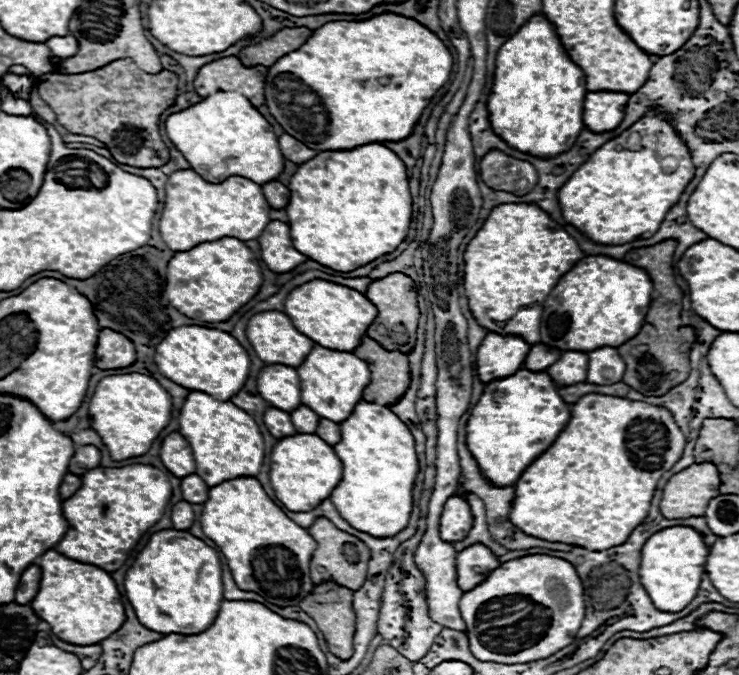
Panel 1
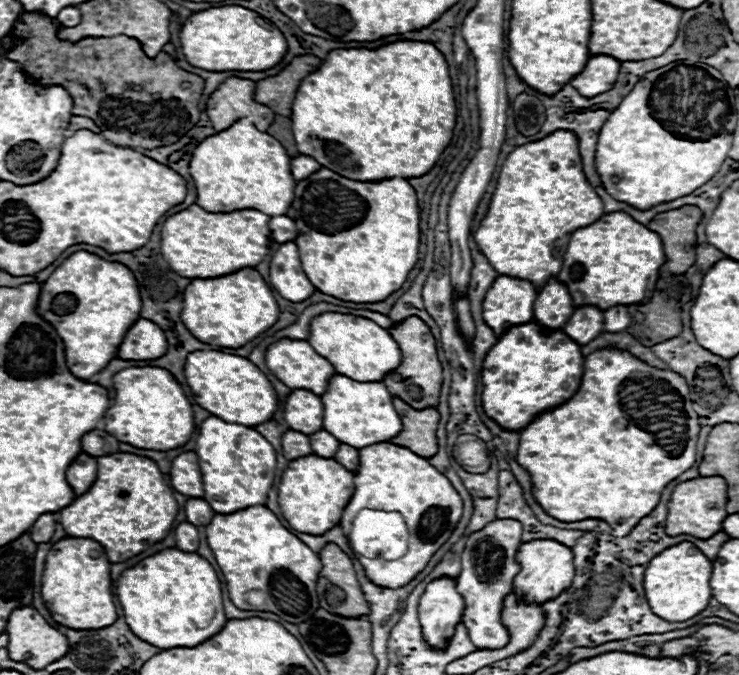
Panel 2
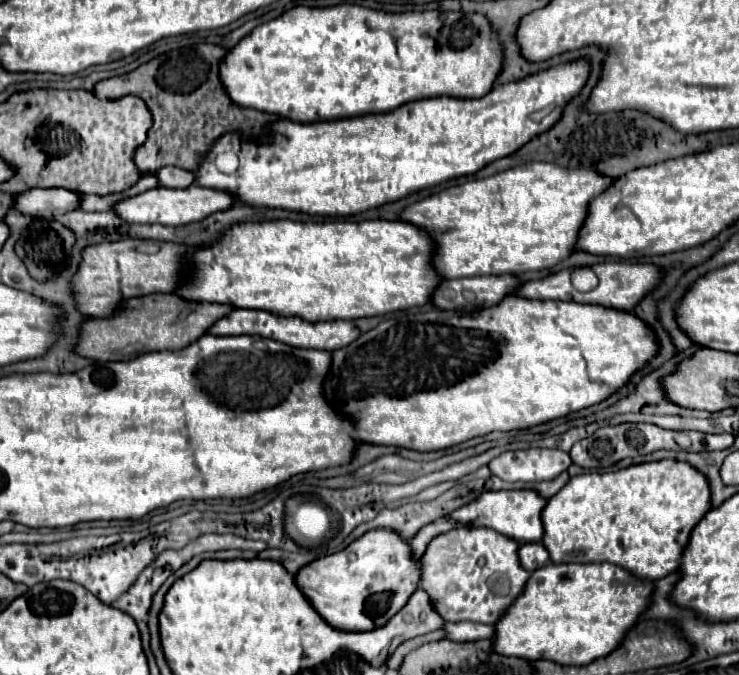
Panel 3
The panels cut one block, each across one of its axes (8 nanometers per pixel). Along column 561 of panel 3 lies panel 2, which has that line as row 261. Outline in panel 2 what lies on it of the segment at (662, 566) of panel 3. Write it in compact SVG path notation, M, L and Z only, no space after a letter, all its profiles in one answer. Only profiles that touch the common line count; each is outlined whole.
M556 130L508 154L488 214L474 232L474 240L498 274L532 280L540 290L550 276L560 272L572 232L596 222L602 214L604 204L582 170L576 134Z

